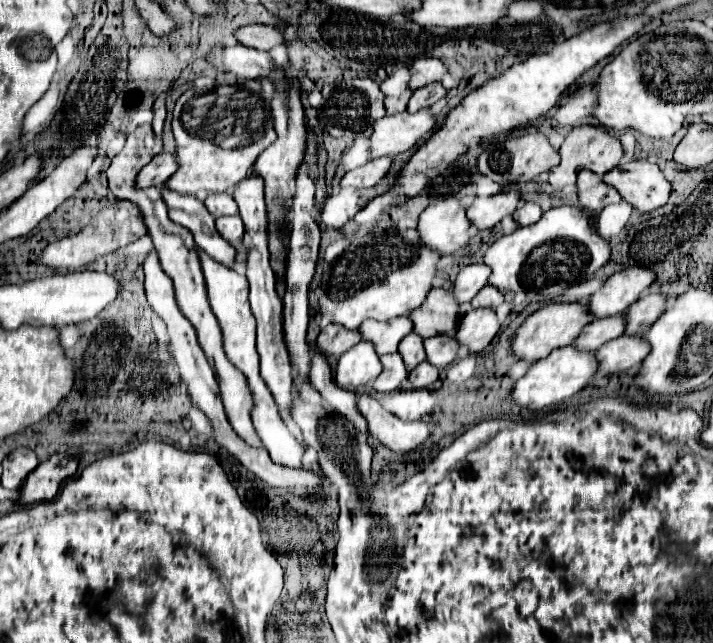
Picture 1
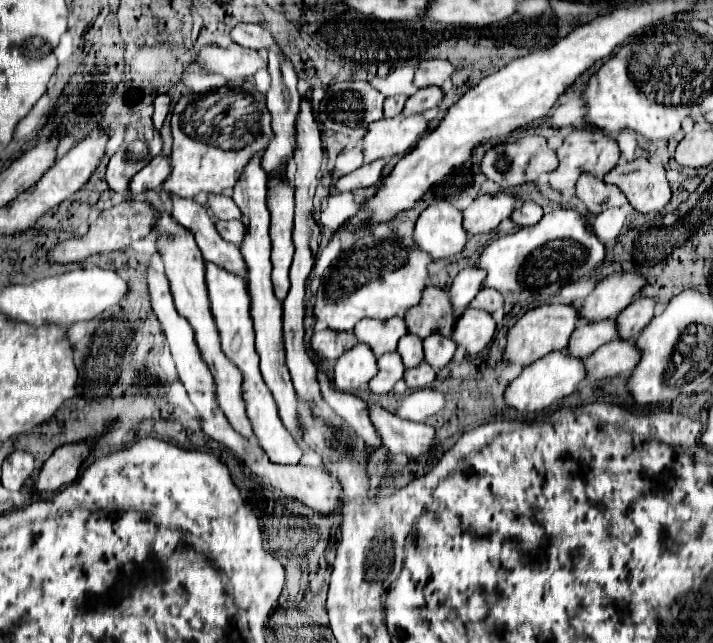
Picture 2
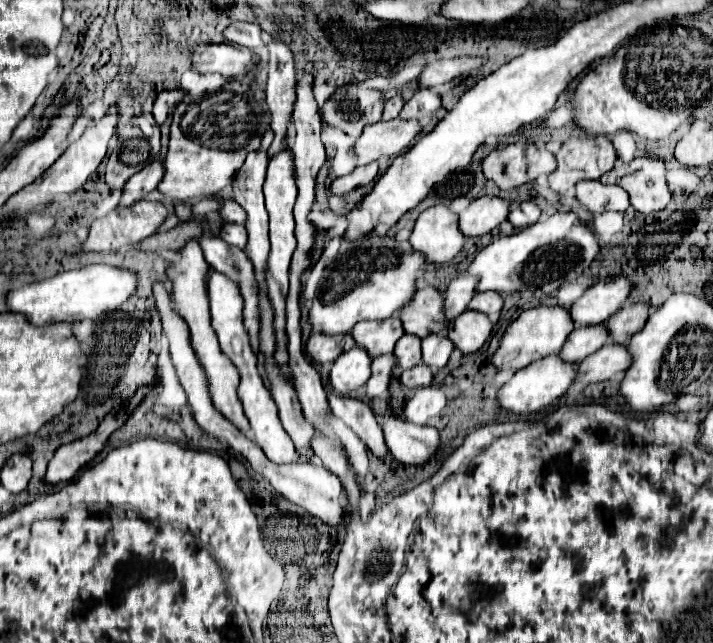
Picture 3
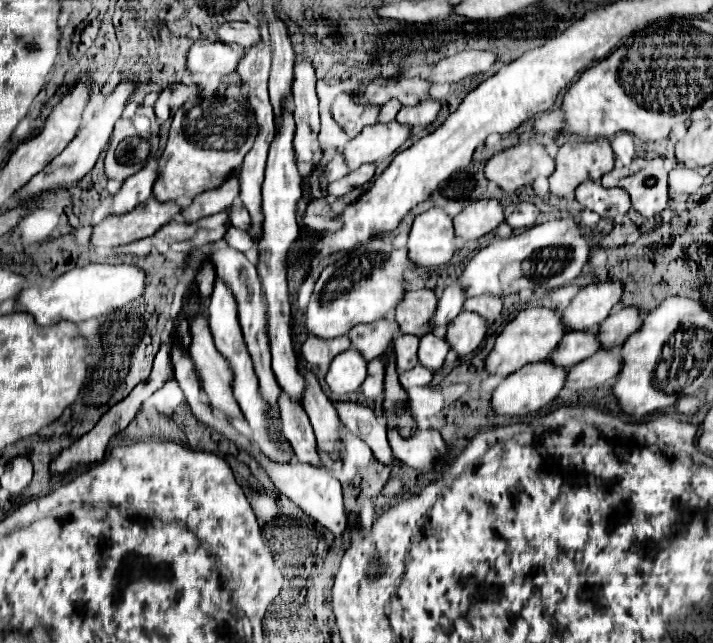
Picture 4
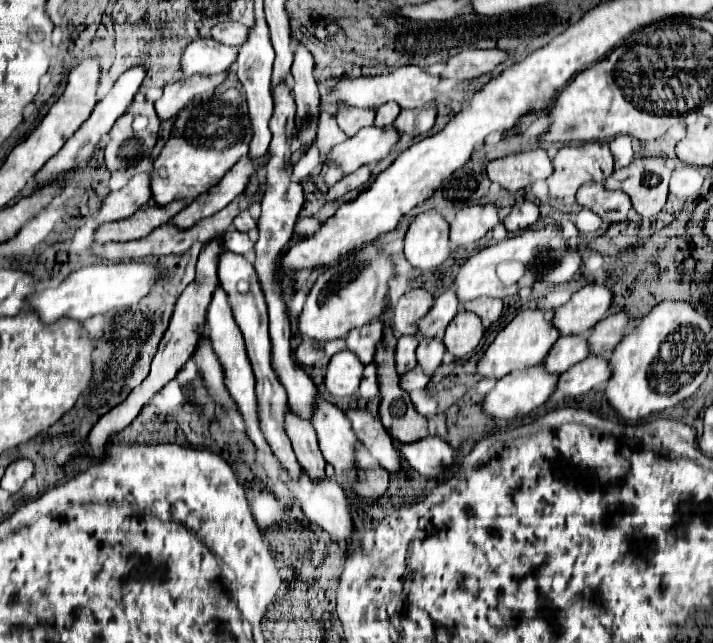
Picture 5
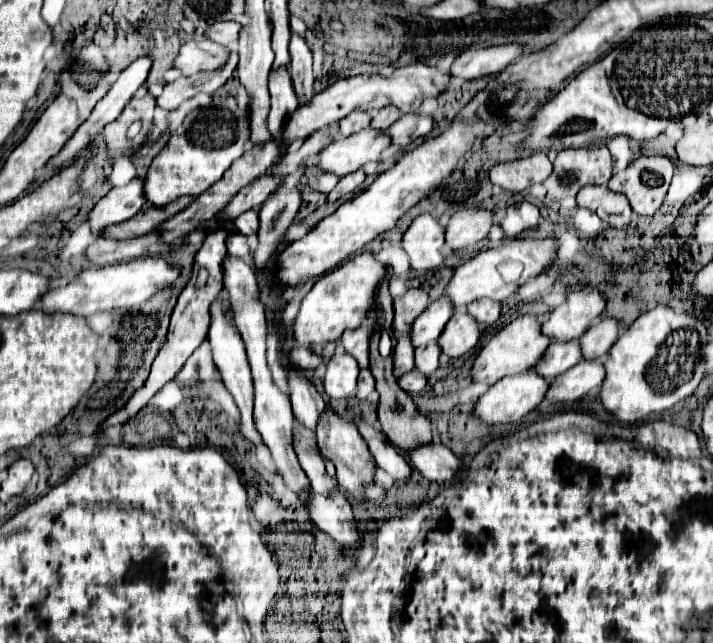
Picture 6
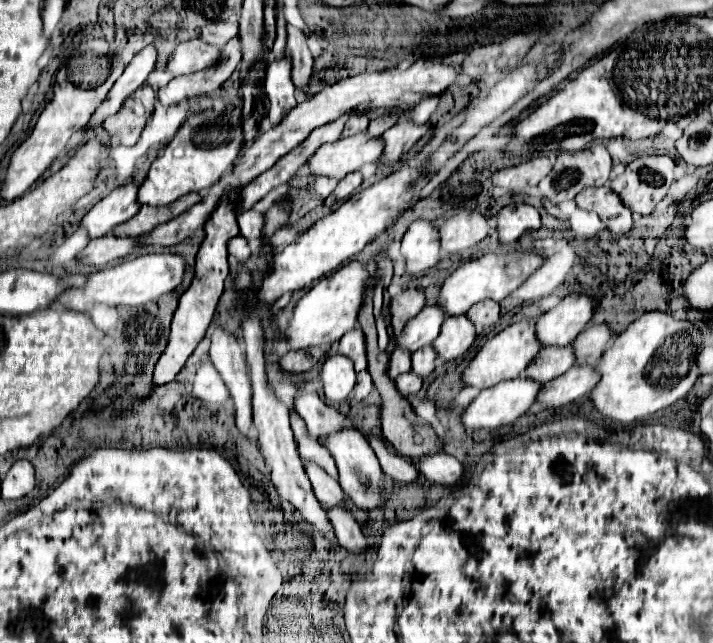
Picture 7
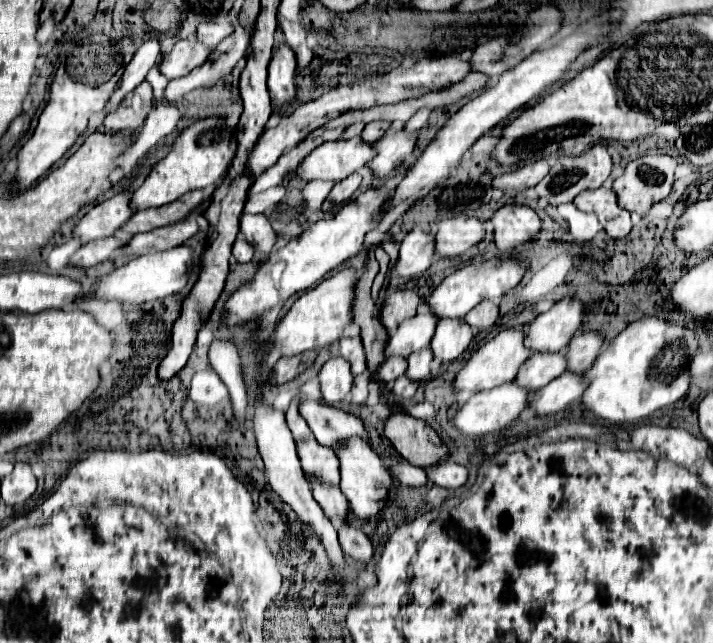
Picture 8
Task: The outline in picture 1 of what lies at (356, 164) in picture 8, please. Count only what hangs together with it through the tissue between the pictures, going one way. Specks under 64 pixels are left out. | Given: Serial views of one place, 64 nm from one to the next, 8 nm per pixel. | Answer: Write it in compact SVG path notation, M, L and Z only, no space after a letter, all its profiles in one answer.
M428 110L414 114L400 112L394 116L384 116L384 120L376 120L370 136L370 160L382 156L394 158L396 154L408 152L434 130L434 124L436 120L428 114Z

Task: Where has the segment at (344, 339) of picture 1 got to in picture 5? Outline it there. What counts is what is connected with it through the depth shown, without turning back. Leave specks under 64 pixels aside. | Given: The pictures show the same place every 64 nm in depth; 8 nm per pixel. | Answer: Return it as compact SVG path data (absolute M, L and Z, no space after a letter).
M340 338L340 340L330 340L330 342L326 342L326 346L324 348L318 348L318 346L314 346L316 342L312 342L312 340L306 340L306 342L302 342L296 350L294 350L294 360L298 362L298 364L302 364L302 366L314 366L314 368L318 368L318 366L326 366L328 362L330 362L330 358L338 352L338 350L344 350L344 340Z

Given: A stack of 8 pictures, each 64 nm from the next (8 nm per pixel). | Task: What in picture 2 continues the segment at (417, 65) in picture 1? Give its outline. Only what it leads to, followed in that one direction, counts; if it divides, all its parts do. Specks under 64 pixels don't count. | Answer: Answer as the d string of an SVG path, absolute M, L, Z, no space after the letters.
M422 60L416 74L414 86L428 88L428 86L442 86L444 80L452 78L454 66L448 60Z

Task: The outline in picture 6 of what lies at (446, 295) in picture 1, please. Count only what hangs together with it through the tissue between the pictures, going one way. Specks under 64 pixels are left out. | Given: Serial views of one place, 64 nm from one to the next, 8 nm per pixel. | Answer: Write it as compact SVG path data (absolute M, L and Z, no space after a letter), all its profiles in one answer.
M408 290L400 298L394 298L394 332L408 334L412 320L416 320L428 304L428 294L422 290Z

